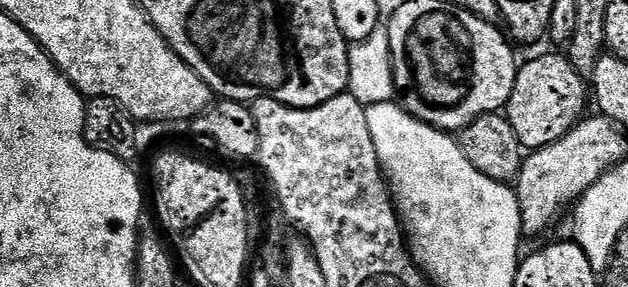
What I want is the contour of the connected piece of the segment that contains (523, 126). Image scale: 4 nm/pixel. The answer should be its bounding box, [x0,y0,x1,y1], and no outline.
[507,56,586,149]

